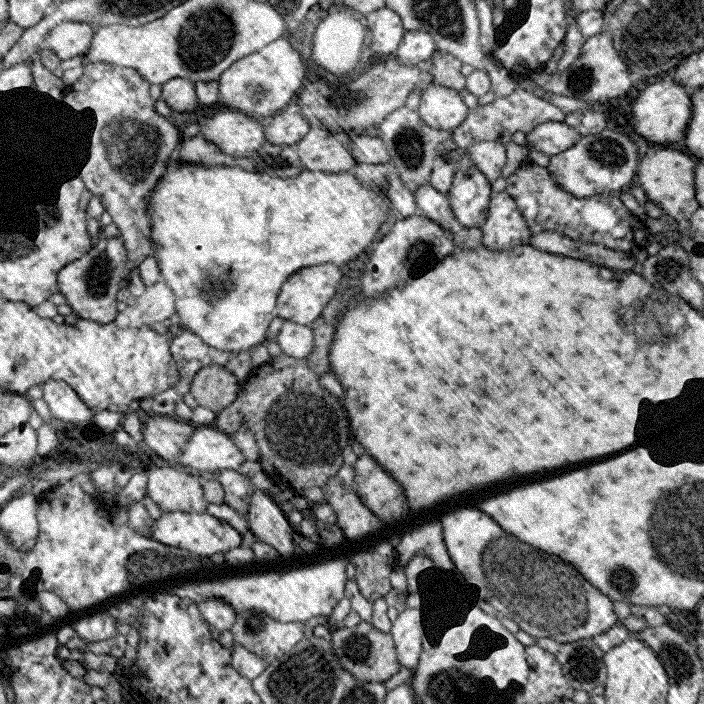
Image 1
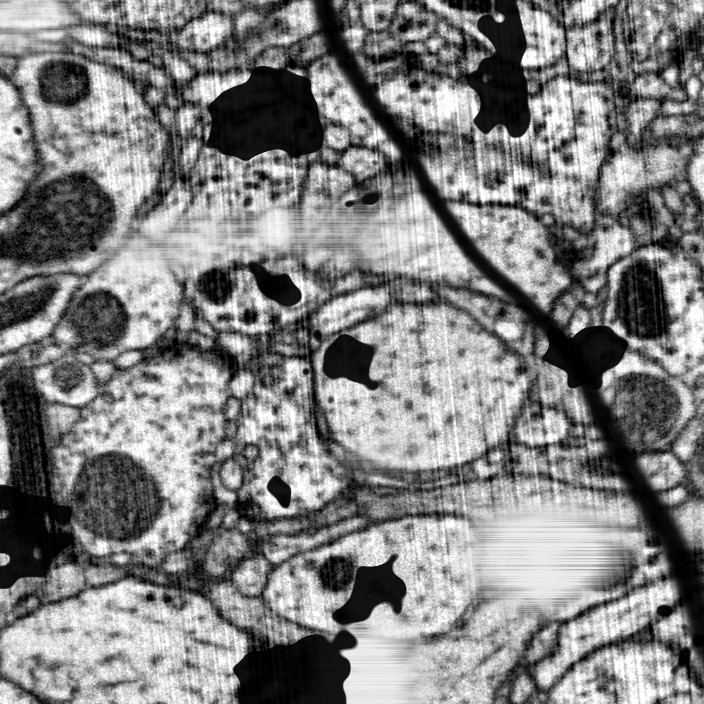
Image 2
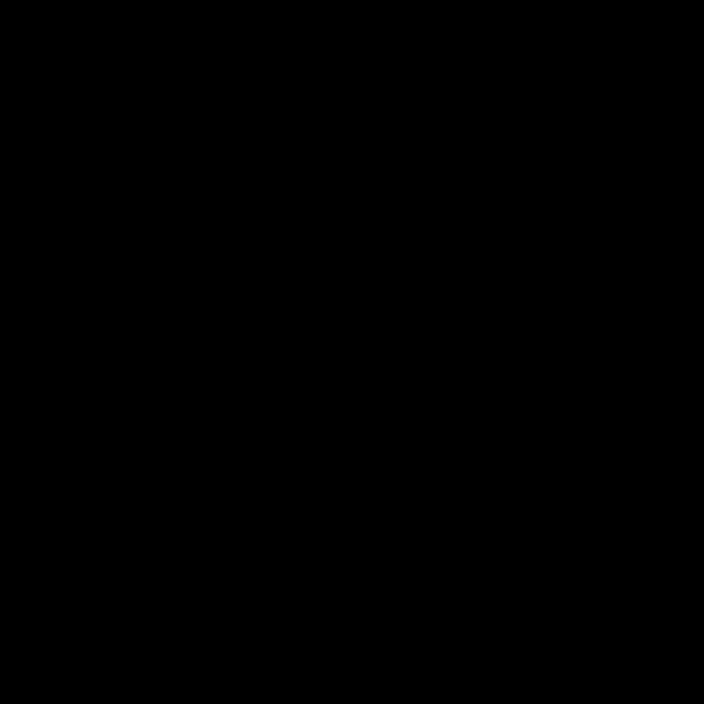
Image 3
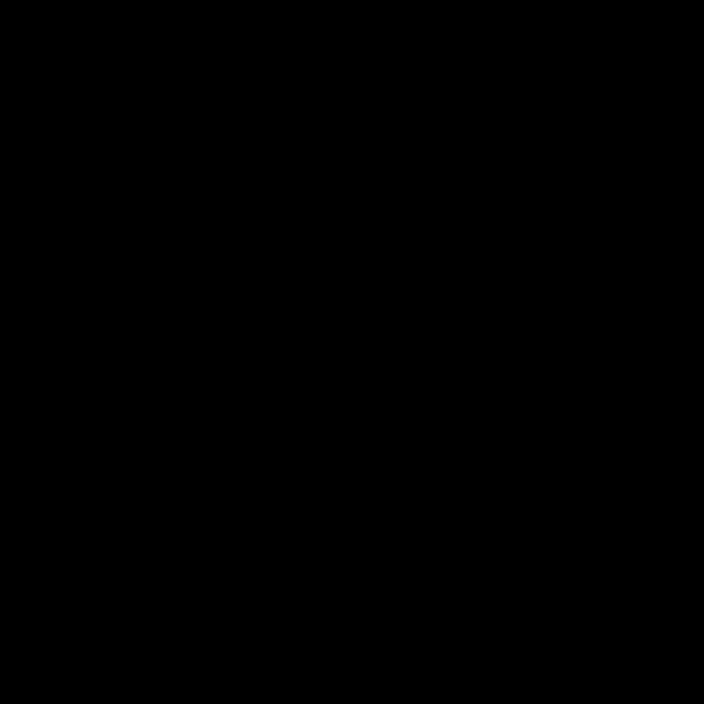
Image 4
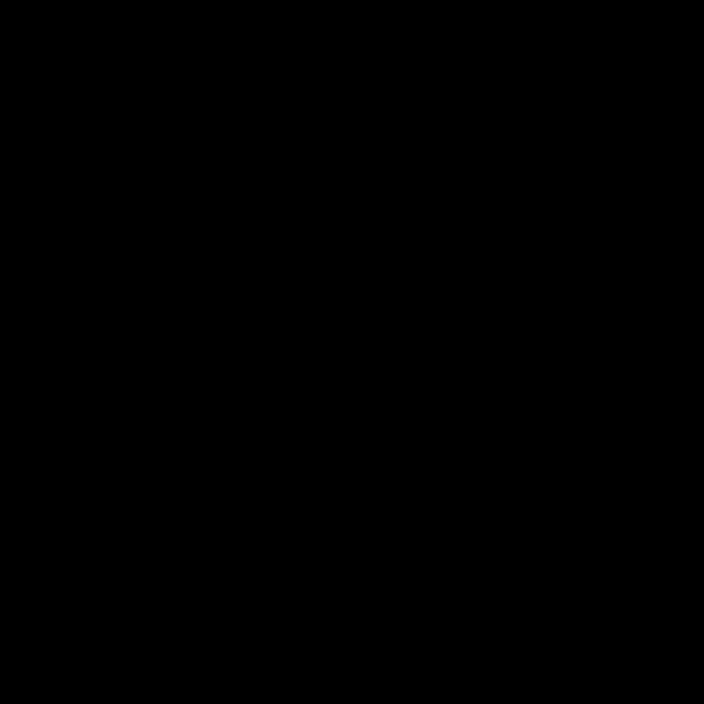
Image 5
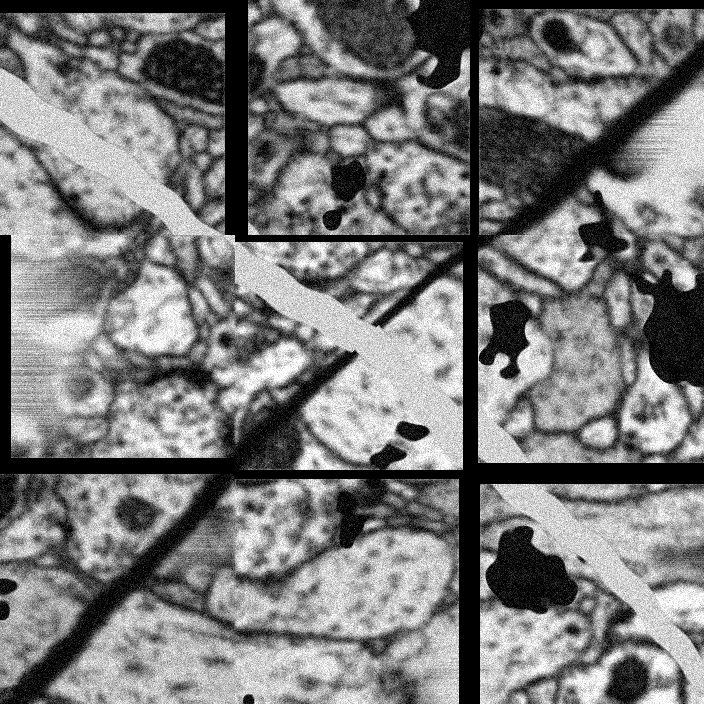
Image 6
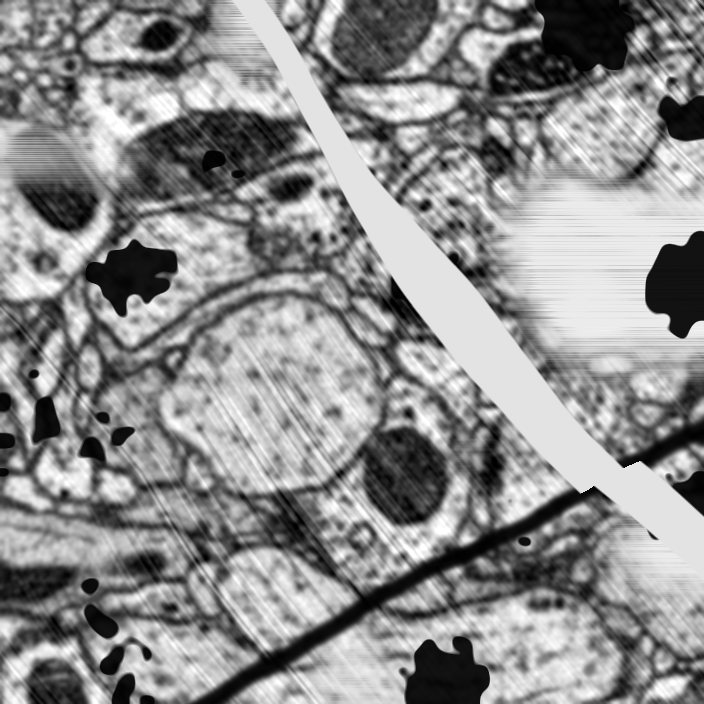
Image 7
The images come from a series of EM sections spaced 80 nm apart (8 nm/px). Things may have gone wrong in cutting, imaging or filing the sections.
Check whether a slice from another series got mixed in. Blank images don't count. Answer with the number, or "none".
1

